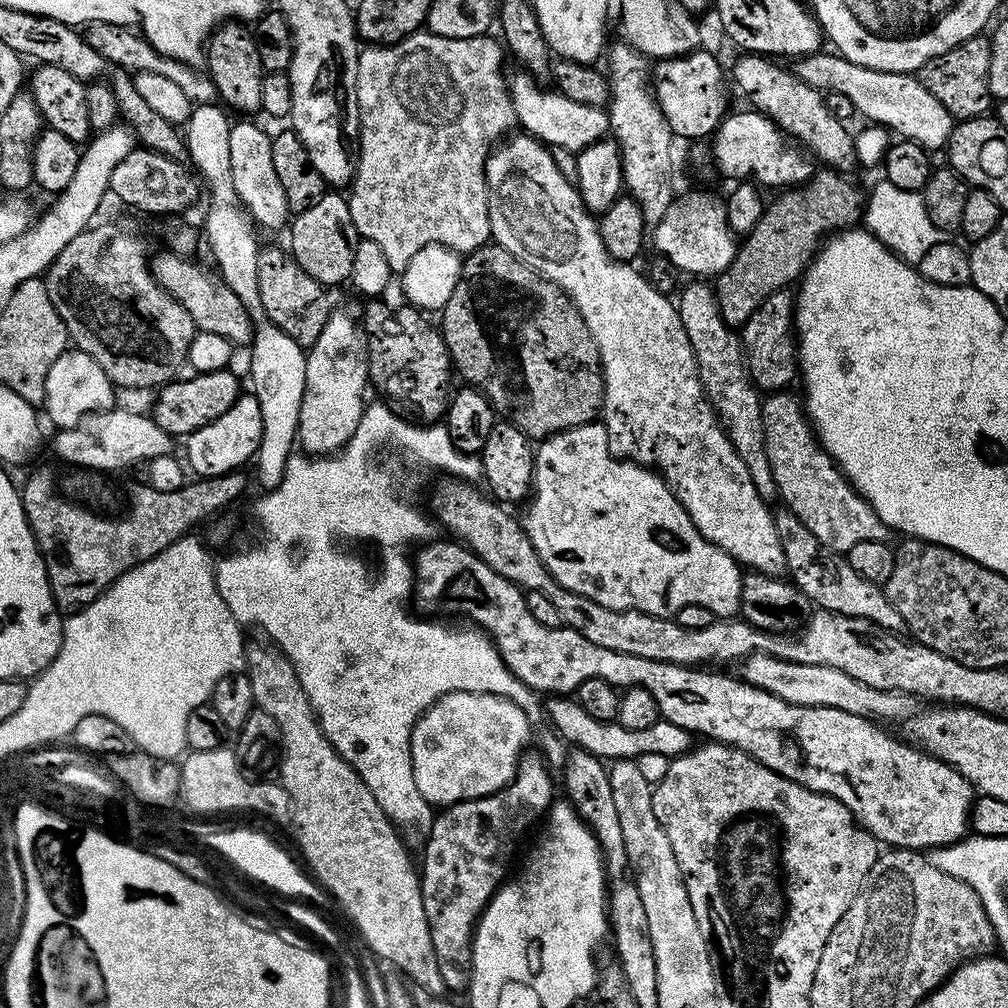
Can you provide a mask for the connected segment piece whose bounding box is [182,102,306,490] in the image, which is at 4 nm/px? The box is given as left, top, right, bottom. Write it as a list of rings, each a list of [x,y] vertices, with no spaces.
[[[219,103],[197,104],[193,107],[192,117],[188,119],[182,135],[188,145],[188,160],[204,174],[208,182],[206,190],[212,197],[208,200],[208,217],[204,220],[204,232],[208,235],[208,244],[212,247],[212,254],[216,258],[215,271],[220,279],[238,294],[242,301],[242,306],[250,314],[250,318],[255,322],[252,334],[250,351],[252,351],[252,388],[251,395],[256,396],[262,412],[262,438],[261,446],[254,457],[256,472],[260,475],[261,489],[271,490],[277,488],[282,482],[286,462],[289,456],[293,455],[294,445],[297,443],[296,431],[298,430],[298,410],[302,410],[302,394],[306,390],[306,352],[300,347],[290,334],[283,332],[274,322],[265,318],[264,306],[262,304],[262,294],[258,292],[258,258],[260,257],[261,245],[256,244],[256,234],[253,223],[247,212],[243,210],[243,205],[234,190],[234,178],[230,178],[230,130],[232,124],[228,120],[229,113],[225,111]]]

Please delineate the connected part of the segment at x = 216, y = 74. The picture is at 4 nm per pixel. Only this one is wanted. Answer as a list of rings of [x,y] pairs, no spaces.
[[[243,23],[221,24],[208,37],[206,72],[215,82],[219,99],[231,111],[236,110],[240,112],[238,114],[252,116],[252,113],[262,110],[262,82],[266,73],[262,61],[258,59],[258,46],[254,46],[251,31]]]

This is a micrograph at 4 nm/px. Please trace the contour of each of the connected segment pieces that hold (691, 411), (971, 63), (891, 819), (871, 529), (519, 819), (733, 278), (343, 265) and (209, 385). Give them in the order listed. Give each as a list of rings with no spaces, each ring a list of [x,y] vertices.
[[[527,134],[513,135],[505,139],[503,143],[493,150],[484,163],[484,177],[488,187],[488,213],[490,214],[491,239],[500,244],[514,258],[518,258],[526,266],[530,266],[533,272],[543,276],[546,280],[552,280],[561,290],[569,296],[576,304],[576,309],[582,314],[590,334],[600,351],[600,365],[604,371],[604,407],[602,409],[602,423],[604,431],[608,434],[608,450],[613,456],[627,458],[636,464],[654,466],[655,471],[660,473],[660,477],[668,483],[668,489],[682,502],[686,514],[690,514],[690,522],[702,535],[714,546],[718,546],[726,554],[730,554],[737,564],[753,572],[765,572],[768,576],[780,576],[786,569],[786,558],[782,554],[782,542],[778,538],[776,529],[776,517],[773,509],[760,497],[758,490],[754,490],[754,482],[750,482],[750,470],[742,463],[742,458],[734,450],[728,435],[724,433],[724,427],[720,425],[716,418],[716,413],[712,410],[712,405],[708,402],[708,397],[704,394],[704,387],[700,381],[700,375],[696,369],[696,359],[694,350],[690,346],[690,338],[686,338],[686,330],[682,326],[679,307],[667,295],[659,293],[651,285],[647,275],[643,271],[635,272],[631,263],[623,260],[616,260],[608,253],[606,246],[602,246],[600,237],[600,225],[597,217],[589,212],[580,197],[580,189],[576,184],[566,182],[562,170],[554,166],[554,158],[551,151],[535,136]]]
[[[987,35],[972,36],[966,42],[954,46],[954,50],[946,50],[946,54],[938,54],[930,58],[920,67],[918,77],[922,86],[950,110],[953,121],[969,120],[975,116],[983,116],[993,107],[988,79],[990,78],[990,46],[991,39]]]
[[[452,538],[433,539],[431,542],[425,543],[419,549],[420,552],[414,556],[414,604],[421,608],[421,613],[427,614],[432,618],[448,618],[444,616],[465,616],[469,625],[475,626],[479,631],[483,632],[489,640],[495,644],[498,654],[502,658],[502,662],[506,662],[506,666],[510,670],[510,674],[514,674],[514,678],[522,681],[526,687],[531,688],[537,694],[545,694],[544,692],[552,692],[548,694],[572,694],[575,693],[578,686],[582,686],[582,682],[587,682],[590,678],[602,678],[602,682],[610,682],[617,690],[627,690],[629,688],[644,688],[650,694],[650,698],[654,698],[654,702],[660,711],[660,719],[674,722],[674,726],[682,726],[682,730],[699,734],[701,737],[707,738],[712,742],[722,744],[730,744],[741,748],[743,752],[754,757],[758,762],[762,762],[762,766],[766,766],[770,770],[774,770],[779,776],[785,776],[788,780],[793,780],[801,784],[803,788],[809,788],[815,792],[825,792],[828,796],[833,796],[838,802],[842,802],[842,806],[846,806],[846,810],[850,810],[850,814],[855,818],[857,824],[861,824],[870,835],[875,836],[881,845],[891,846],[893,849],[907,848],[909,850],[931,850],[933,848],[947,848],[949,844],[955,844],[957,840],[964,839],[970,828],[970,817],[974,803],[974,789],[970,781],[965,778],[958,770],[954,770],[946,762],[931,756],[927,752],[921,752],[919,748],[905,742],[903,739],[891,736],[888,732],[883,732],[879,723],[873,722],[866,716],[858,714],[850,714],[846,710],[834,710],[833,708],[803,708],[797,704],[786,702],[782,698],[778,698],[774,694],[770,694],[766,690],[756,688],[752,684],[747,684],[743,678],[736,680],[732,676],[727,676],[724,672],[708,672],[704,666],[689,666],[686,664],[675,664],[674,662],[662,662],[661,660],[651,660],[650,658],[638,658],[638,654],[622,654],[618,650],[606,650],[602,646],[590,642],[586,638],[582,638],[582,634],[578,634],[578,630],[573,628],[550,626],[542,626],[542,622],[538,622],[532,615],[530,609],[526,606],[526,598],[524,592],[514,582],[510,582],[506,578],[502,578],[502,574],[498,574],[494,570],[490,570],[490,566],[486,566],[486,562],[482,562],[482,558],[476,553],[465,548],[463,544]]]
[[[792,390],[774,392],[765,395],[762,400],[762,430],[766,434],[766,458],[770,458],[770,470],[774,474],[779,499],[784,499],[783,507],[793,512],[798,522],[802,522],[802,526],[806,526],[806,530],[810,530],[810,534],[814,534],[814,538],[818,538],[818,542],[822,542],[832,552],[846,554],[850,546],[856,545],[857,542],[888,540],[890,529],[884,525],[882,518],[878,518],[878,514],[868,505],[867,500],[856,493],[852,483],[834,463],[832,455],[817,440],[801,397],[797,393],[795,396],[794,393]]]
[[[539,754],[521,755],[514,778],[502,790],[489,796],[463,800],[449,804],[444,812],[433,819],[427,829],[428,841],[424,844],[424,861],[419,861],[418,875],[422,906],[426,910],[426,922],[430,926],[430,942],[434,942],[434,954],[438,958],[438,970],[442,970],[445,989],[463,993],[472,977],[472,933],[484,912],[484,907],[505,883],[509,875],[508,863],[516,852],[516,843],[524,836],[531,824],[539,825],[554,803],[552,797],[552,776],[543,756]]]
[[[824,166],[803,184],[791,190],[781,191],[777,195],[780,197],[763,209],[754,228],[739,241],[736,256],[730,262],[730,266],[726,266],[726,270],[722,270],[714,280],[720,313],[732,329],[739,329],[745,324],[750,314],[754,314],[754,310],[758,310],[758,306],[762,306],[762,302],[770,298],[770,294],[774,294],[779,288],[795,285],[829,234],[855,228],[861,223],[866,203],[865,189],[860,189],[854,181],[847,180],[844,176],[847,175],[843,171]]]
[[[325,191],[324,196],[318,198],[318,202],[314,202],[314,206],[310,206],[310,210],[295,213],[290,220],[290,233],[292,232],[290,255],[292,259],[298,262],[298,266],[302,266],[302,270],[306,270],[306,274],[310,274],[310,278],[314,278],[325,286],[340,284],[343,280],[344,283],[351,281],[350,266],[354,266],[354,250],[358,243],[358,233],[354,226],[354,218],[350,218],[350,206],[347,199],[336,192],[339,191]]]
[[[227,367],[216,368],[213,372],[196,372],[193,380],[177,378],[161,387],[155,393],[156,425],[166,430],[173,438],[187,438],[192,432],[206,426],[211,420],[219,418],[230,410],[242,395],[240,380]]]

